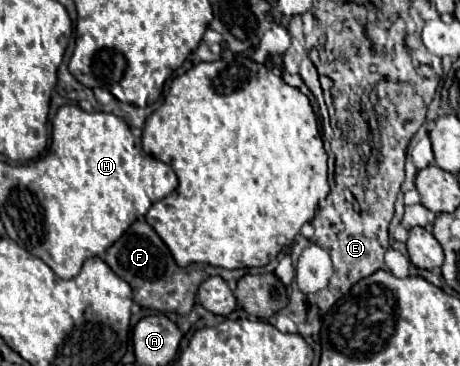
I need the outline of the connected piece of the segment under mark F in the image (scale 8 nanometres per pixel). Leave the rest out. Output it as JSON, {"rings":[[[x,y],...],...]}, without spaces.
{"rings":[[[136,220],[118,242],[114,242],[104,256],[104,262],[126,280],[134,292],[134,302],[142,308],[152,308],[160,312],[188,314],[196,302],[196,292],[204,280],[202,270],[188,266],[180,268],[162,238],[146,224],[146,220]]]}

